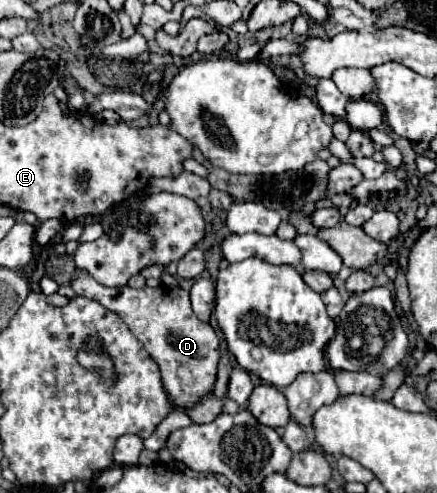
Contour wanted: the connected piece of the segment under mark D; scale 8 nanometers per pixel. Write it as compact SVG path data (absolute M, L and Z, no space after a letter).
M82 270L76 272L72 290L78 296L96 300L106 310L118 314L126 322L130 332L144 344L146 352L158 364L166 396L174 408L190 410L206 394L212 392L220 360L220 340L210 324L204 324L194 316L186 290L168 290L164 286L148 286L142 290L134 290L130 286L108 288L98 284L94 278L90 278L90 274Z

